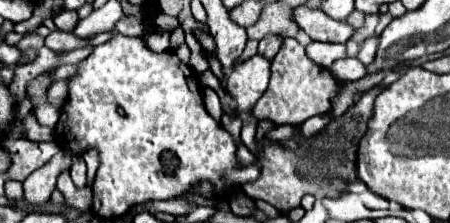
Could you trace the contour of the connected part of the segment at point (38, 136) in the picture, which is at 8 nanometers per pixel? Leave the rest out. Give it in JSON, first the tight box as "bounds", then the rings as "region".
{"bounds":[24,116,54,142],"region":[[[26,116],[24,118],[26,122],[26,130],[28,130],[28,140],[34,140],[34,142],[46,142],[46,140],[54,140],[54,130],[50,128],[42,128],[38,122],[36,122],[36,116]]]}

